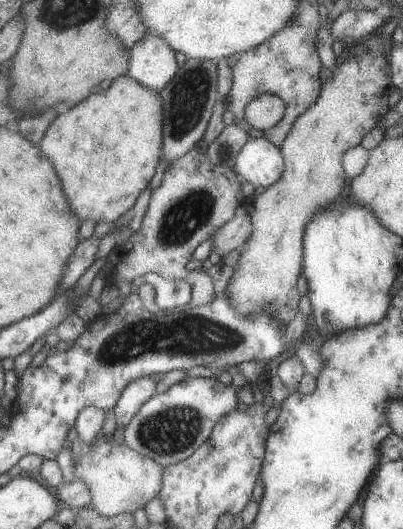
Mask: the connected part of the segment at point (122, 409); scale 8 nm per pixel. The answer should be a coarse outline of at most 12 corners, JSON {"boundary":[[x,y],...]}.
{"boundary":[[144,376],[130,384],[115,408],[126,428],[157,395],[158,383]]}

